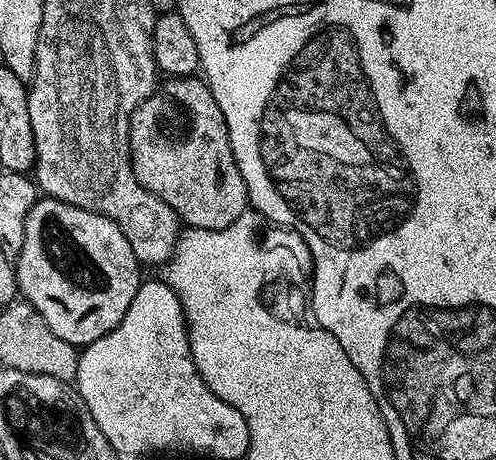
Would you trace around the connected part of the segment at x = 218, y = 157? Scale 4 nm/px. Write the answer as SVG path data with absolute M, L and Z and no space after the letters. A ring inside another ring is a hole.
M168 77L163 81L156 85L155 91L136 108L131 117L129 148L133 172L146 190L173 208L184 227L192 230L229 228L233 220L248 213L249 199L245 180L237 168L237 160L229 144L225 116L221 116L221 108L217 108L217 100L213 100L213 92L202 77Z

